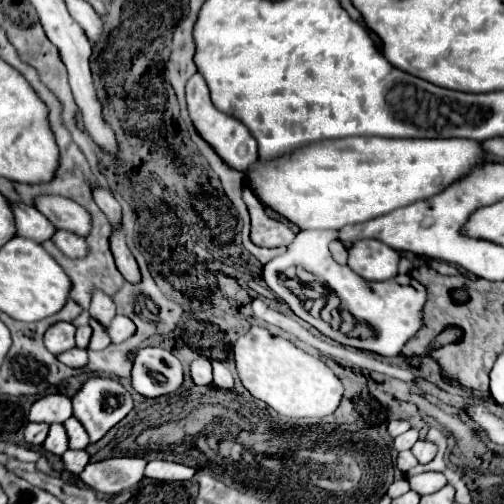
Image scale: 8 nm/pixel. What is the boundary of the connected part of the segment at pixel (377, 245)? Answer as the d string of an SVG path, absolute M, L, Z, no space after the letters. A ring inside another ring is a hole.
M354 241L348 249L348 267L368 281L388 281L398 275L398 255L382 241Z

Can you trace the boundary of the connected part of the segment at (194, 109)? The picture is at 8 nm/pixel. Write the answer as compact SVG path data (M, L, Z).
M198 73L188 81L186 85L186 103L188 103L188 113L190 119L198 131L198 135L218 153L218 157L228 163L230 167L244 171L250 163L254 163L258 159L258 145L256 139L250 135L250 131L246 129L246 125L242 125L238 119L218 111L212 101L210 101L210 91L206 89L206 83L202 81L202 77L198 77Z

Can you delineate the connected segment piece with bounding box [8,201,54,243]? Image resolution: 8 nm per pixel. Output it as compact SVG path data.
M8 201L10 209L14 211L14 225L18 235L28 237L32 241L48 241L54 233L54 225L50 225L50 221L46 221L46 217L42 217L42 213L38 213L38 209L34 209L32 205L26 203L18 203L18 201Z

